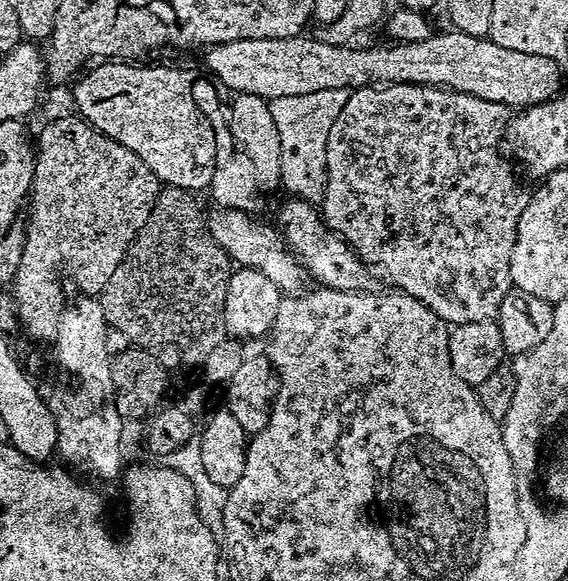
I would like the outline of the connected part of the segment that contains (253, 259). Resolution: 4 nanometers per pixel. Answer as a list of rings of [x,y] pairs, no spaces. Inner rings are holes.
[[[219,206],[213,207],[213,209],[213,212],[209,211],[206,216],[208,229],[214,242],[218,242],[218,246],[222,246],[222,250],[226,250],[228,259],[232,261],[233,265],[261,271],[284,294],[299,294],[305,291],[304,267],[296,259],[277,227],[271,223],[270,225],[263,224],[262,221],[255,220],[255,215],[238,209]]]

